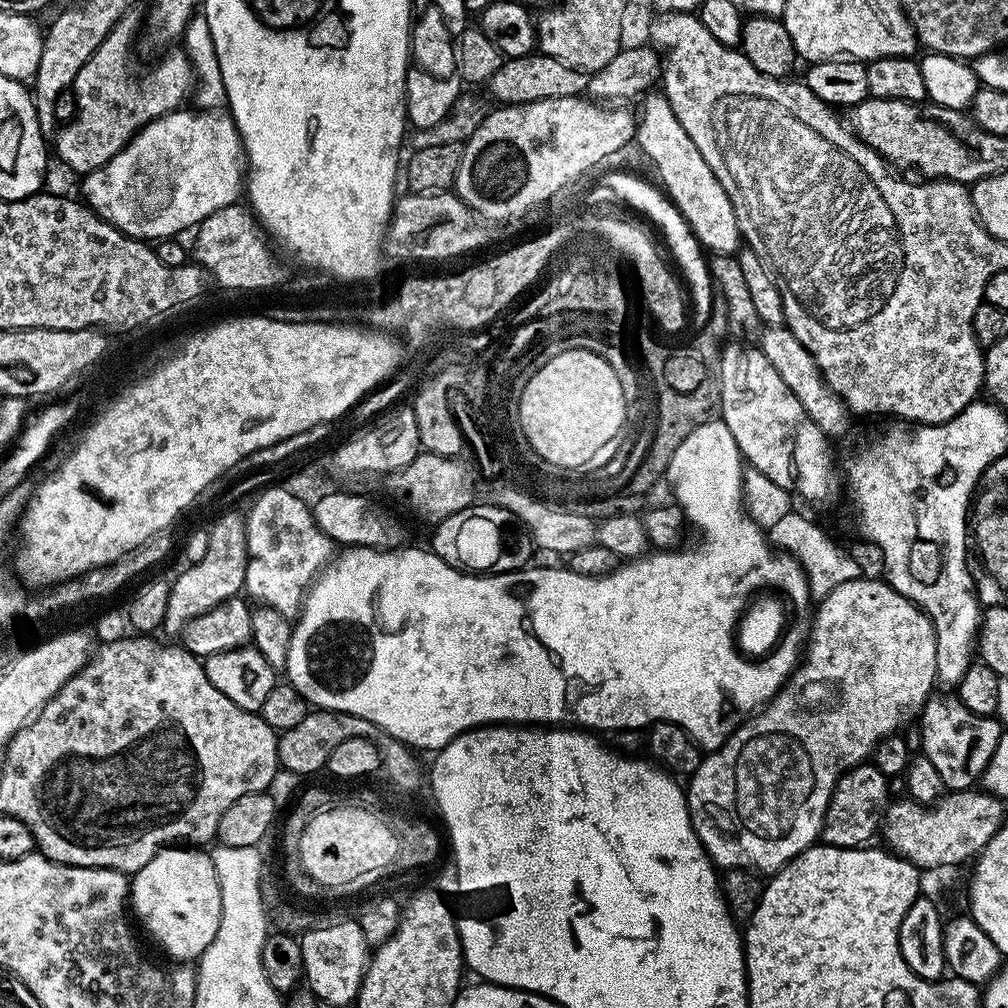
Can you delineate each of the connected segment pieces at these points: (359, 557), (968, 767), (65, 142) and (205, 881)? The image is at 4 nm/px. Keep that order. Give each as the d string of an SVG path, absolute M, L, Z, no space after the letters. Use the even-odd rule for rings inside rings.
M714 418L714 419L712 419L712 420L711 420L711 421L710 421L710 422L706 422L706 423L705 423L705 424L703 424L703 425L702 425L702 426L698 426L698 430L694 430L694 431L693 431L693 432L692 432L692 433L691 433L691 434L690 434L690 438L686 438L686 442L682 442L682 446L678 446L678 450L674 450L674 458L670 458L670 466L669 466L669 467L668 467L668 474L667 474L667 477L666 477L666 484L669 484L669 486L670 486L670 487L672 487L672 492L673 492L673 494L674 494L674 495L676 495L676 496L673 496L673 497L674 497L674 500L675 500L675 503L677 503L677 504L680 504L680 506L681 506L681 510L683 510L683 512L684 512L684 518L685 518L685 521L687 521L687 523L688 523L688 524L689 524L689 525L691 525L691 527L692 527L692 524L693 524L693 526L694 526L694 527L696 527L696 528L697 528L697 530L698 530L698 531L700 531L700 541L698 541L698 542L697 542L697 544L696 544L696 545L694 545L694 546L693 546L693 548L687 548L687 546L681 546L681 547L679 547L679 548L677 548L677 549L675 549L675 550L673 550L673 551L659 551L659 550L656 550L656 551L653 551L653 552L652 552L652 554L653 554L653 556L651 556L651 554L645 554L645 555L643 555L643 556L641 556L641 557L639 557L639 558L632 558L632 559L629 559L629 560L628 560L628 561L627 561L627 562L624 562L624 563L621 563L621 565L620 565L620 567L619 567L619 568L616 568L616 569L615 569L615 570L613 570L613 572L610 572L610 573L608 573L608 574L606 574L606 575L605 575L605 576L600 576L600 577L586 577L586 576L583 576L583 575L582 575L582 574L578 574L578 573L574 573L574 572L572 572L572 571L571 571L571 569L570 569L570 568L569 568L569 567L568 567L568 566L562 566L562 568L524 568L524 569L522 569L522 570L521 570L521 572L512 572L512 571L513 571L513 570L500 570L500 571L497 571L497 572L496 572L496 573L495 573L495 574L469 574L469 573L467 573L467 572L459 572L459 571L458 571L458 569L457 569L457 568L451 568L451 567L450 567L450 565L449 565L449 564L448 564L448 563L446 563L446 561L445 561L445 560L443 560L443 559L442 559L442 558L438 558L438 557L437 557L437 556L436 556L436 553L435 553L435 552L433 552L433 551L431 551L431 550L429 550L429 549L428 549L428 548L427 548L427 547L424 547L424 548L425 548L425 549L424 549L424 548L408 548L408 546L401 546L401 547L397 547L397 548L389 548L389 549L388 549L388 550L387 550L387 551L380 551L380 550L378 550L378 549L376 549L376 548L363 548L363 547L353 547L353 546L348 546L348 547L345 547L345 548L344 548L344 549L343 549L343 551L341 551L341 552L344 552L344 553L342 553L342 554L341 554L341 556L340 556L340 553L339 553L339 555L337 555L337 556L336 556L336 557L335 557L335 559L333 559L333 560L332 560L332 561L331 561L331 563L329 563L329 565L328 565L328 567L327 567L327 568L325 568L325 569L323 569L323 571L321 571L321 573L320 573L320 575L319 575L319 576L317 576L317 577L316 577L316 579L315 579L315 580L313 580L313 582L312 582L312 587L311 587L311 588L309 588L309 589L308 589L308 591L307 591L307 593L306 593L306 595L305 595L305 598L304 598L304 602L303 602L303 605L302 605L302 611L301 611L301 612L300 612L300 613L299 613L299 616L298 616L298 619L297 619L297 620L296 620L296 621L295 621L295 623L293 623L293 624L292 624L292 637L291 637L291 638L290 638L290 648L289 648L289 650L288 650L288 666L287 666L287 669L286 669L286 675L288 675L288 676L286 676L286 680L287 680L287 683L289 683L289 684L291 684L291 685L292 685L292 686L293 686L293 687L295 687L295 688L296 688L296 689L297 689L297 691L299 691L299 692L300 692L300 693L301 693L301 695L302 695L302 696L303 696L303 697L304 697L304 698L305 698L305 699L306 699L306 700L307 700L307 703L308 703L308 704L309 704L309 705L312 705L312 706L315 706L315 707L316 707L316 708L317 708L317 709L320 709L320 710L327 710L327 711L329 711L329 712L345 712L345 713L346 713L346 714L350 714L350 715L351 715L351 716L357 716L357 717L358 717L358 718L362 718L362 719L363 719L363 720L365 720L365 721L366 721L366 722L370 722L370 723L371 723L371 724L373 724L373 726L374 726L374 727L375 727L375 728L377 728L377 730L379 730L379 731L380 731L380 732L381 732L381 733L383 733L383 735L386 735L386 736L392 736L392 737L393 737L393 738L394 738L394 739L396 739L396 740L401 740L401 742L403 742L403 744L407 744L407 745L408 745L408 747L409 747L409 748L411 748L411 749L413 749L413 750L421 750L421 749L420 749L420 748L432 748L432 749L431 749L431 750L439 750L439 749L441 749L441 748L444 748L444 747L445 747L445 746L446 746L446 745L448 745L448 744L449 744L449 743L450 743L450 742L451 742L451 740L452 740L452 739L453 739L453 738L454 738L454 737L455 737L455 736L461 736L461 735L462 735L462 733L464 733L464 732L471 732L471 731L472 731L472 729L474 729L474 728L483 728L483 727L485 727L485 726L575 726L575 727L576 727L576 728L577 728L577 729L580 729L580 730L591 730L591 731L592 731L592 732L593 732L593 733L596 733L596 734L600 734L600 731L602 731L602 730L603 730L603 728L644 728L644 727L646 727L646 728L645 728L645 729L647 729L647 728L648 728L648 727L649 727L649 726L652 726L652 725L655 725L655 724L656 724L656 723L657 723L657 722L659 722L659 721L668 721L668 722L670 722L670 723L674 723L674 724L678 724L678 725L680 725L680 726L681 726L681 727L683 727L683 728L684 728L684 731L686 731L686 732L687 732L687 733L688 733L688 735L689 735L689 736L690 736L690 737L691 737L691 738L692 738L692 740L694 740L694 741L695 741L695 744L696 744L696 745L697 745L697 747L698 747L698 748L699 748L699 749L701 749L701 750L703 750L703 751L704 751L704 752L705 752L705 753L709 753L709 752L712 752L712 751L714 751L714 749L716 749L716 748L721 748L721 747L722 747L722 745L723 745L723 744L724 744L724 743L726 743L726 742L727 742L727 740L728 740L728 739L730 739L730 737L731 737L731 736L732 736L732 733L733 733L733 731L734 731L734 730L735 730L735 729L737 729L737 728L739 728L739 727L740 727L740 725L741 725L741 724L743 724L743 723L744 723L744 721L745 721L745 720L747 720L747 719L748 719L748 717L749 717L749 716L751 716L751 715L753 715L753 714L755 714L755 713L757 713L757 712L759 712L759 711L760 711L760 709L761 709L761 708L763 708L763 707L764 707L764 705L765 705L765 704L767 704L767 703L768 703L768 701L770 701L770 700L772 700L772 699L773 699L773 698L774 698L774 697L776 697L776 695L778 695L778 694L779 694L779 693L780 693L780 689L781 689L781 688L783 688L783 687L784 687L784 685L785 685L785 684L787 684L787 683L788 683L788 678L789 678L789 676L791 676L791 675L792 675L792 673L793 673L793 672L795 672L795 671L796 671L796 669L797 669L797 667L798 667L798 665L799 665L799 663L800 663L800 661L801 661L801 659L802 659L802 649L803 649L803 648L804 648L804 647L805 647L805 644L806 644L806 641L807 641L807 639L808 639L808 633L809 633L809 631L810 631L810 628L809 628L809 624L810 624L810 621L811 621L811 619L812 619L812 617L813 617L813 615L814 615L814 612L813 612L813 609L812 609L812 608L811 608L811 607L810 607L810 608L809 608L809 609L808 609L808 604L809 604L809 605L811 605L811 604L812 604L812 603L813 603L813 598L812 598L812 596L811 596L811 592L810 592L810 590L809 590L809 589L808 589L808 584L807 584L807 576L806 576L806 574L805 574L805 573L804 573L804 572L803 572L803 566L802 566L802 565L800 565L800 564L799 564L799 562L798 562L798 561L797 561L797 560L796 560L796 559L795 559L795 557L793 557L793 556L792 556L792 555L791 555L791 554L790 554L790 553L788 553L788 552L783 552L783 551L779 551L779 550L777 550L777 549L776 549L776 548L774 548L774 547L773 547L773 546L772 546L772 544L770 544L770 543L769 543L769 537L768 537L768 536L767 536L767 535L766 535L766 532L765 532L765 529L763 529L763 528L761 528L761 527L760 527L760 525L759 525L759 524L757 524L757 523L756 523L756 521L755 521L755 520L753 520L753 519L752 519L752 517L751 517L751 516L749 516L749 515L748 515L748 509L747 509L747 507L744 507L744 506L742 506L742 501L743 501L743 499L744 499L744 473L745 473L745 471L746 471L746 464L745 464L745 461L744 461L744 460L743 460L743 459L742 459L742 455L741 455L741 453L740 453L740 447L739 447L739 446L738 446L738 445L736 445L736 443L735 443L735 442L734 442L734 434L730 434L730 430L729 430L729 429L728 429L728 428L727 428L727 427L726 427L726 426L725 426L725 425L724 425L724 421L723 421L723 419L720 419L720 418ZM765 589L768 589L768 590L775 590L775 591L776 591L776 592L777 592L777 593L779 593L779 595L780 595L780 596L781 596L781 597L784 597L784 596L789 596L789 598L790 598L790 599L792 599L792 604L793 604L793 606L794 606L794 607L796 607L796 624L797 624L797 628L792 628L792 627L789 627L789 628L788 628L788 629L787 629L787 631L785 631L785 632L784 632L784 633L783 633L783 636L782 636L782 639L781 639L781 641L780 641L780 643L779 643L779 644L777 644L777 645L776 645L776 647L775 647L775 649L774 649L774 650L773 650L773 651L771 651L771 652L769 652L769 653L768 653L768 655L767 655L767 656L765 656L765 657L763 657L763 658L760 658L760 659L756 659L756 658L745 658L745 657L744 657L744 656L743 656L743 655L742 655L742 653L741 653L741 651L740 651L740 649L739 649L739 647L738 647L738 625L739 625L739 623L740 623L740 617L741 617L741 615L742 615L742 613L743 613L743 612L744 612L744 611L745 611L745 609L747 609L747 607L748 607L748 605L749 605L749 603L750 603L750 601L751 601L751 600L752 600L752 599L753 599L753 597L755 597L755 596L756 596L756 595L757 595L757 594L760 594L760 593L763 593L763 592L764 592L764 591L765 591Z
M933 694L924 703L919 713L920 740L924 743L923 755L934 762L938 774L942 774L945 789L966 792L981 779L1000 741L1002 724L996 716L979 716L970 710L955 695Z
M132 14L122 17L122 19L120 19L110 30L110 34L102 42L102 46L98 46L98 50L92 55L90 62L86 62L86 66L82 66L82 70L78 70L78 78L74 85L74 91L76 93L76 119L67 121L54 136L54 139L56 139L56 148L54 144L55 159L57 156L57 158L60 159L72 172L87 174L94 170L98 170L102 166L106 166L106 162L110 162L110 160L125 148L125 146L127 146L127 144L131 142L132 139L134 139L135 136L137 136L150 122L154 122L158 117L166 116L170 112L183 109L185 107L184 99L187 101L189 97L193 95L193 89L196 86L196 76L192 70L191 63L188 61L187 54L183 50L177 50L177 52L169 51L167 54L164 54L169 54L169 56L162 57L153 68L144 68L141 72L136 72L136 60L132 57L132 43L136 40L136 20L134 17L135 15Z
M169 846L162 848L142 870L134 873L130 880L130 912L135 923L148 931L148 936L176 962L196 962L214 942L214 934L218 934L218 922L222 914L222 894L220 883L214 870L211 855L204 850L192 846Z

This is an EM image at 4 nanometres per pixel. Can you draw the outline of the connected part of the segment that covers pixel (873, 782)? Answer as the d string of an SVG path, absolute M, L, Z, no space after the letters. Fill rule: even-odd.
M865 762L840 774L824 815L822 840L829 848L863 848L883 823L890 803L889 779L873 763Z

